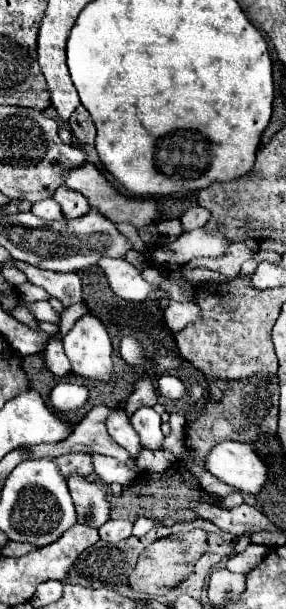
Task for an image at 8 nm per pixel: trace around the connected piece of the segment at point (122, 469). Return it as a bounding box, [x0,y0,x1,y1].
[89,452,137,486]

